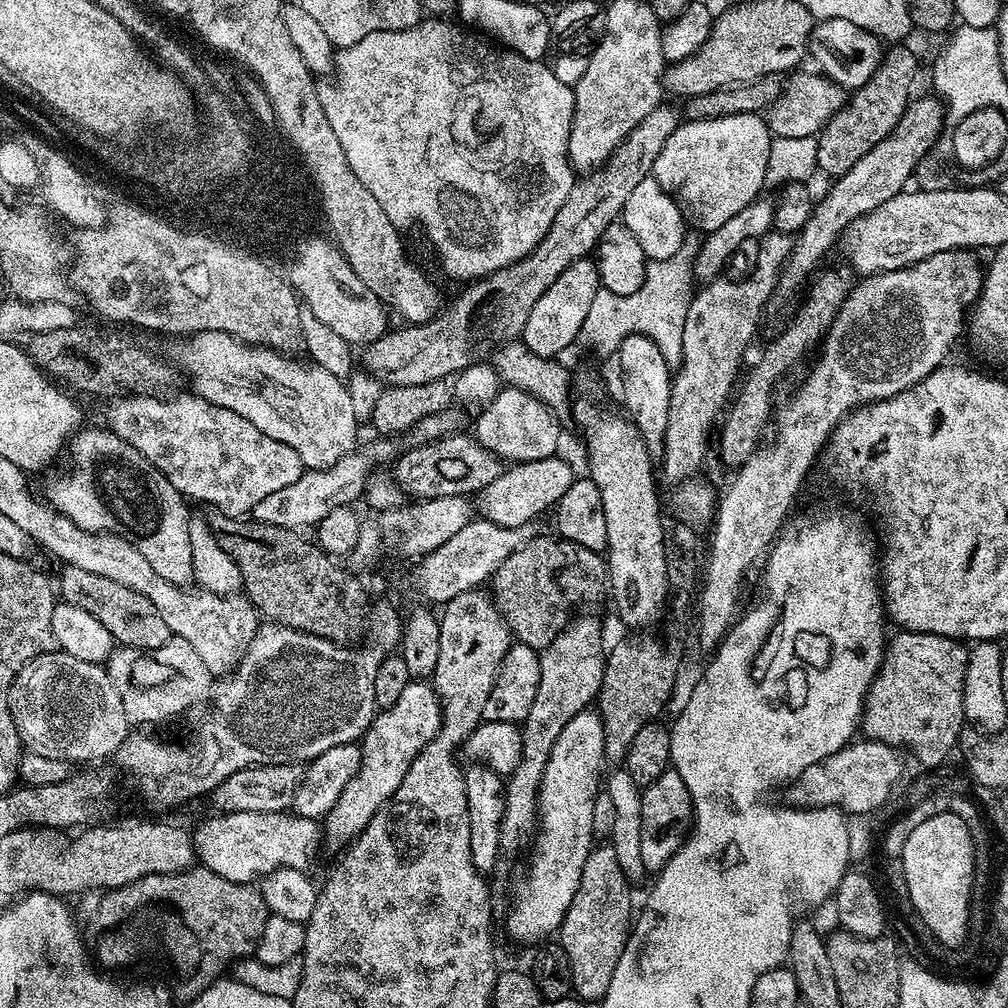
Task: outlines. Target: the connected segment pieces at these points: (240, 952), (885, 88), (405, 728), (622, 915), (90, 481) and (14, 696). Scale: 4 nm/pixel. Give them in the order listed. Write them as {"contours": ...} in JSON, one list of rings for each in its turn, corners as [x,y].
{"contours":[[[[203,866],[197,870],[166,876],[143,876],[141,880],[111,889],[105,895],[108,897],[104,900],[102,912],[106,916],[136,914],[147,904],[169,904],[175,915],[188,920],[188,924],[200,932],[200,940],[204,940],[204,948],[208,948],[208,956],[204,956],[204,972],[200,972],[200,984],[209,988],[229,971],[230,966],[255,953],[262,932],[266,930],[270,911],[262,892],[252,884],[230,882],[230,878],[222,878]]],[[[902,44],[895,45],[883,55],[875,74],[858,88],[847,103],[828,121],[824,131],[817,137],[817,169],[830,178],[844,176],[865,157],[879,142],[893,132],[902,114],[912,100],[912,86],[916,78],[916,58],[913,52]]],[[[409,682],[394,706],[377,711],[373,715],[372,722],[368,725],[368,730],[364,733],[360,744],[360,770],[344,787],[339,799],[327,809],[328,821],[323,821],[322,824],[322,836],[327,843],[329,840],[332,844],[351,845],[364,827],[372,821],[377,810],[391,800],[398,786],[402,786],[402,778],[406,778],[416,755],[439,734],[441,719],[442,701],[436,695],[435,688],[428,682]]],[[[611,846],[593,847],[586,866],[582,866],[578,894],[574,894],[574,902],[570,902],[570,910],[566,910],[566,918],[558,929],[560,947],[566,950],[571,964],[573,993],[587,1003],[604,998],[631,933],[634,912],[632,916],[632,896],[628,888],[630,881],[618,864],[618,854]]],[[[107,427],[88,428],[76,433],[66,448],[68,469],[45,486],[42,496],[56,512],[61,512],[87,532],[110,532],[130,542],[150,562],[150,567],[166,582],[188,588],[193,583],[194,554],[190,554],[190,507],[189,501],[158,471],[134,446],[118,438]]],[[[59,650],[44,652],[22,668],[8,691],[8,705],[23,747],[44,758],[69,762],[104,760],[107,756],[115,757],[130,736],[122,694],[116,681],[109,676],[107,667],[82,662],[82,658],[74,658]]]]}

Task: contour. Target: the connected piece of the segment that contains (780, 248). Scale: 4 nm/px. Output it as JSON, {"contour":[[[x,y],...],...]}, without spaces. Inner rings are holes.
{"contour":[[[771,231],[759,241],[760,249],[756,252],[756,269],[749,280],[741,284],[731,284],[725,278],[717,278],[705,283],[704,288],[695,293],[689,312],[686,314],[685,330],[682,333],[683,362],[672,380],[672,397],[669,402],[669,426],[665,438],[665,456],[662,461],[664,476],[668,480],[688,482],[697,475],[696,472],[704,464],[708,456],[708,439],[712,436],[712,427],[720,416],[720,411],[727,409],[730,404],[728,395],[737,387],[736,375],[740,372],[740,363],[744,360],[744,351],[760,324],[760,311],[773,299],[778,287],[780,272],[788,255],[792,252],[794,240],[787,232]]]}

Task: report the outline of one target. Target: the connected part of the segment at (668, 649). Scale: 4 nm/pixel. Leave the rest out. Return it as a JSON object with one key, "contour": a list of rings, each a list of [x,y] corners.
{"contour":[[[648,634],[641,636],[644,636],[641,640],[620,644],[607,653],[598,697],[598,711],[604,718],[604,747],[619,754],[631,746],[644,724],[660,716],[676,688],[676,675],[680,672],[678,645],[651,640]]]}

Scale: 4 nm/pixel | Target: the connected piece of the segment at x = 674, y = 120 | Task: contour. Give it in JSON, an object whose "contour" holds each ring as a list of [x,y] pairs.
{"contour":[[[661,102],[656,109],[646,115],[646,118],[642,119],[638,126],[630,131],[629,136],[615,149],[603,167],[585,175],[583,177],[585,180],[577,179],[573,183],[570,194],[566,198],[566,202],[562,202],[562,210],[558,210],[546,238],[525,260],[519,260],[509,267],[498,272],[491,272],[489,276],[469,283],[465,287],[468,289],[449,308],[447,305],[441,314],[427,324],[400,326],[404,328],[398,329],[397,332],[395,330],[385,332],[383,338],[363,349],[363,367],[371,372],[381,385],[389,388],[439,385],[447,376],[455,377],[464,369],[487,361],[501,345],[519,341],[524,334],[526,318],[530,318],[530,310],[534,310],[538,298],[542,298],[542,294],[546,294],[546,290],[550,290],[550,286],[554,286],[554,282],[558,282],[558,278],[562,278],[562,274],[571,264],[585,259],[600,243],[606,228],[615,220],[621,219],[626,206],[626,198],[630,198],[630,194],[634,191],[634,186],[638,186],[638,182],[642,182],[652,174],[654,162],[658,158],[658,154],[662,154],[662,146],[666,146],[666,140],[674,134],[681,123],[681,113],[677,109],[675,112],[668,102]]]}

